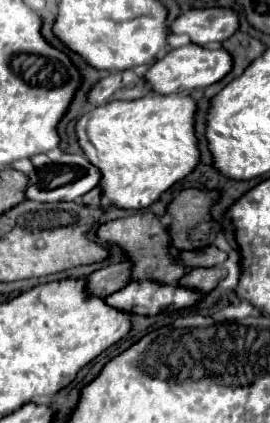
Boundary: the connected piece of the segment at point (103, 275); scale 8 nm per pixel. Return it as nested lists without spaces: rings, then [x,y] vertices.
[[[131,261],[115,263],[115,265],[109,265],[109,267],[103,267],[95,273],[91,273],[87,277],[87,285],[89,285],[91,293],[105,299],[105,297],[117,293],[119,289],[123,289],[131,281],[131,271],[133,271]]]

